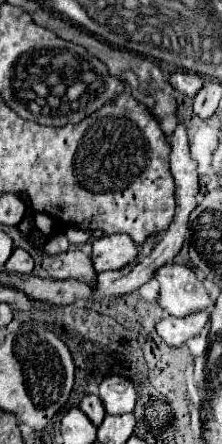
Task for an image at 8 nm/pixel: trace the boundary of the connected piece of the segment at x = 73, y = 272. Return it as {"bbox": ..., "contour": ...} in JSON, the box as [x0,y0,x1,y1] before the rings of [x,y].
{"bbox":[41,248,95,286],"contour":[[[69,248],[67,252],[61,252],[55,256],[45,256],[41,266],[47,272],[47,276],[51,276],[53,280],[75,278],[91,286],[95,284],[95,270],[93,270],[91,258],[85,256],[79,248]]]}

